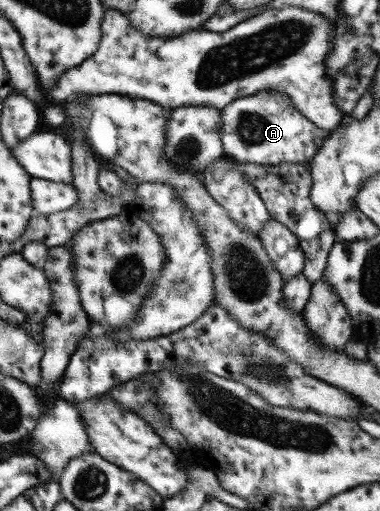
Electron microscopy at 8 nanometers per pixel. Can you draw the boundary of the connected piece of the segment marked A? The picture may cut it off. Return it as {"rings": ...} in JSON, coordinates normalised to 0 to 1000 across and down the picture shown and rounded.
{"rings":[[[700,176],[624,192],[576,213],[579,278],[587,303],[629,319],[729,323],[737,319],[803,319],[868,266],[800,231],[750,184]]]}

